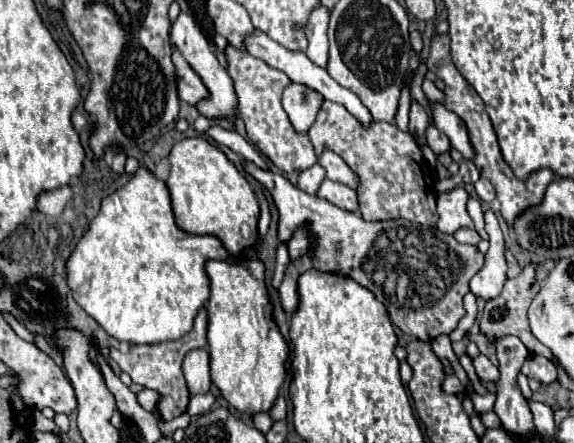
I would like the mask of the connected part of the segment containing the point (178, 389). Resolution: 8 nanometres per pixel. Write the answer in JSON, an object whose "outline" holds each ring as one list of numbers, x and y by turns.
{"outline":[[200,309,192,331,188,331,184,337,180,337,176,341,154,343,154,345,134,345,128,353,120,353,118,349,110,349,110,355,116,359,116,363,120,365,122,371,130,373,134,383,140,383,148,389,156,389,158,393,162,393,162,401,158,403,158,413,162,419,168,421,168,419,174,419,186,411,190,395,188,395,184,373,182,373,182,361,188,351,206,347,206,331,208,331,208,311]]}

